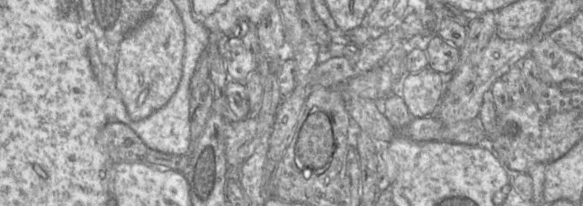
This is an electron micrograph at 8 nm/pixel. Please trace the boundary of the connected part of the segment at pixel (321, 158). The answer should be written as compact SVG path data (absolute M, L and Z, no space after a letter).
M313 113L300 130L295 154L297 163L312 171L324 167L336 149L332 124L322 113Z

